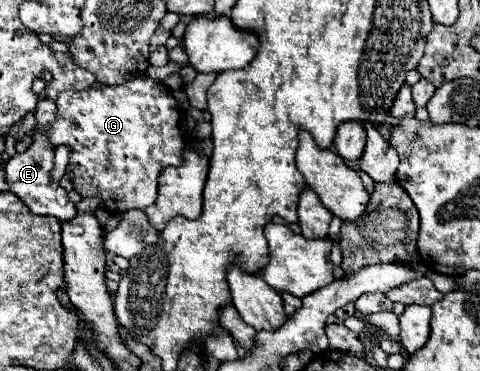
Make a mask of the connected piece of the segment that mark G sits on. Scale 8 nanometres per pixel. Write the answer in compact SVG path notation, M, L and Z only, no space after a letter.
M144 75L116 87L60 93L56 99L56 129L54 123L50 123L44 127L44 133L54 147L70 147L66 173L70 175L74 189L82 197L100 197L102 209L108 209L112 215L152 205L158 193L160 171L168 165L182 163L184 139L176 123L176 99L164 83L156 83Z

